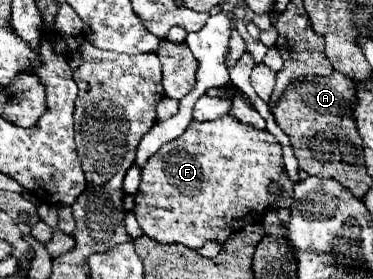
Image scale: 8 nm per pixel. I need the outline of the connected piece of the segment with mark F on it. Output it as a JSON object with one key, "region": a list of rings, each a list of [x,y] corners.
{"region":[[[221,116],[209,122],[191,122],[189,128],[177,138],[165,144],[157,156],[151,156],[141,170],[141,184],[135,194],[135,218],[149,238],[171,244],[179,242],[189,248],[199,250],[207,240],[225,242],[233,232],[233,226],[241,228],[245,224],[261,222],[265,210],[273,206],[273,198],[267,192],[271,180],[283,186],[283,198],[275,204],[279,208],[289,208],[293,202],[293,182],[283,170],[281,144],[267,130],[257,130],[249,124],[241,124],[231,116]]]}

